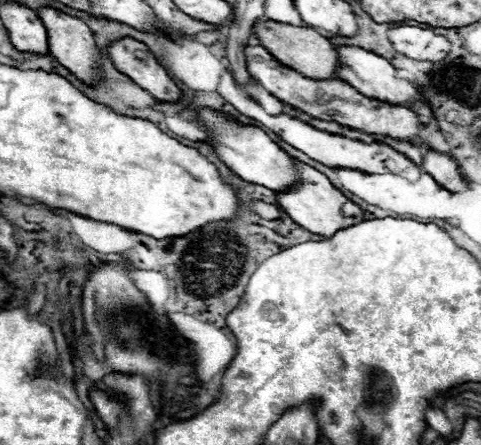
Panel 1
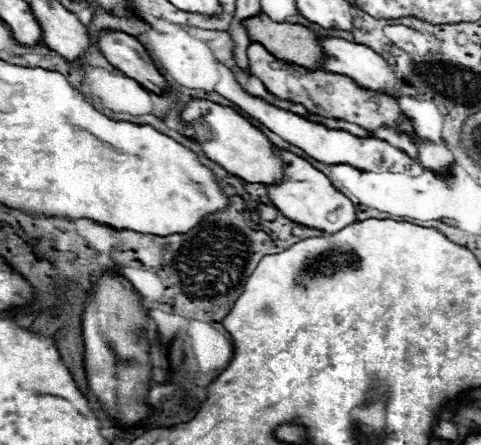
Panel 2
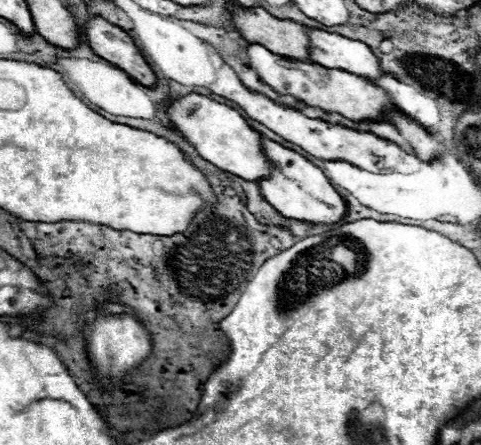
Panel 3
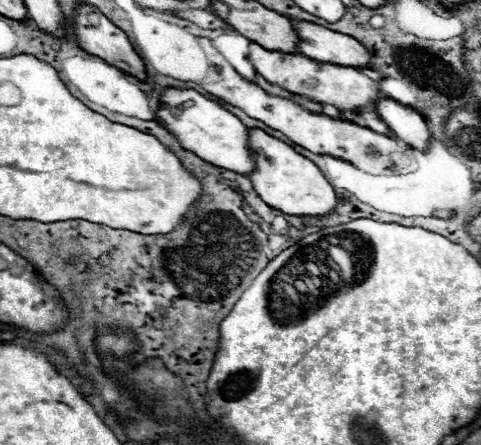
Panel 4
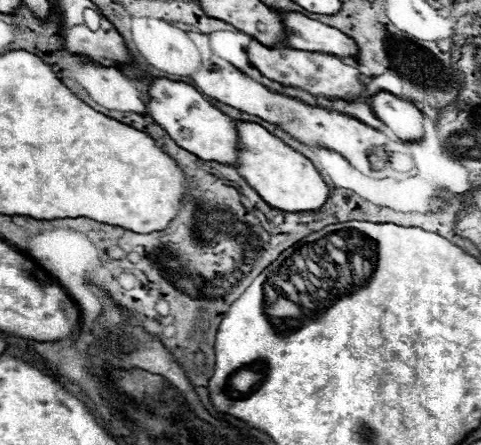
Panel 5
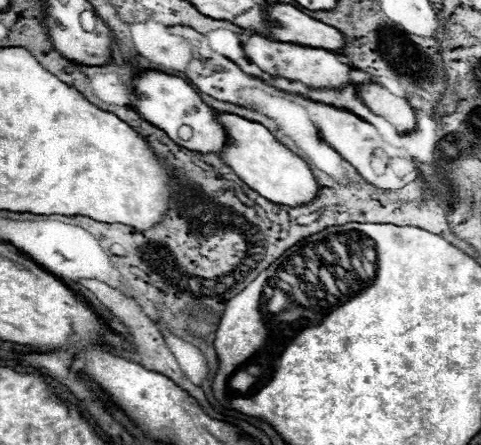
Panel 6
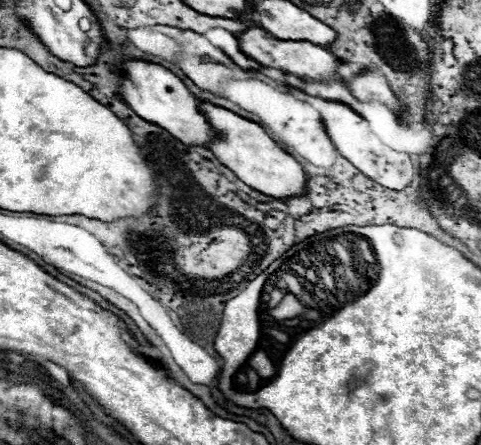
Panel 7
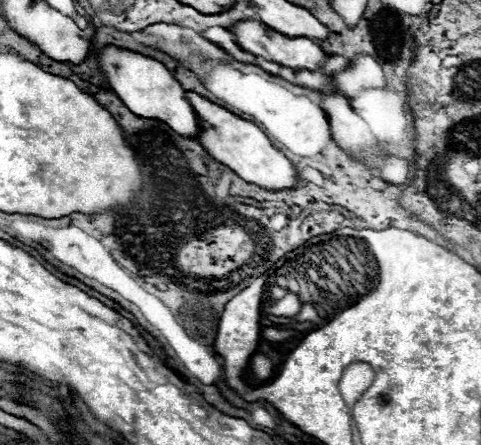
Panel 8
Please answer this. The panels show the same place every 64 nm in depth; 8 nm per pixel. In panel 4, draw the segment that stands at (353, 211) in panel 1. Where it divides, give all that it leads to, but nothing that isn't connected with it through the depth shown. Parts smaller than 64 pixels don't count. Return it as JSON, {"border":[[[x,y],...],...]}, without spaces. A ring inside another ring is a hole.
{"border":[[[258,128],[250,130],[250,148],[254,150],[258,168],[248,178],[254,184],[254,190],[258,192],[258,196],[270,208],[276,208],[288,216],[304,216],[304,218],[326,216],[336,210],[338,206],[336,192],[312,160],[304,158],[288,144],[280,142],[278,138],[268,136],[264,130],[258,130]]]}

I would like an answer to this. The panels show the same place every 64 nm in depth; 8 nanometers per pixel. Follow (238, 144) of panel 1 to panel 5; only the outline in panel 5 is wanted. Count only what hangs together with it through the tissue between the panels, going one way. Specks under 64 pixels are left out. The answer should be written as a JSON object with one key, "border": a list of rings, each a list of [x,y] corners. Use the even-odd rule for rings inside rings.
{"border":[[[158,78],[152,82],[148,94],[150,94],[148,116],[154,122],[158,122],[158,126],[162,126],[180,148],[196,154],[202,160],[214,160],[224,166],[238,164],[240,146],[238,146],[236,120],[232,120],[228,114],[210,104],[194,86]]]}

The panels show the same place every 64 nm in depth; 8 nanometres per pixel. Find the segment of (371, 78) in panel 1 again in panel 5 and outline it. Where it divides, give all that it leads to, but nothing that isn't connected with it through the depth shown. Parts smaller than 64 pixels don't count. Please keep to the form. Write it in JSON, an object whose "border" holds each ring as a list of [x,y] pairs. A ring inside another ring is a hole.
{"border":[[[280,12],[280,14],[286,22],[290,48],[332,54],[338,58],[356,58],[358,56],[356,42],[350,36],[342,34],[340,30],[330,28],[322,22],[310,20],[296,12]]]}

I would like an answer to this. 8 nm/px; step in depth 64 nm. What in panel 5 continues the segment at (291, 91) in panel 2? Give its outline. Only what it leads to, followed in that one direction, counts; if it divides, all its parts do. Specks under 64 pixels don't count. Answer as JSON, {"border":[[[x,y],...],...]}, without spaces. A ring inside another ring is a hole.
{"border":[[[252,40],[248,44],[248,60],[256,70],[260,70],[262,76],[280,82],[284,86],[300,88],[314,96],[324,96],[328,100],[356,100],[366,92],[366,84],[358,78],[360,72],[354,66],[344,64],[340,58],[326,56],[326,54],[310,54],[304,50],[274,46],[266,48],[258,40]]]}

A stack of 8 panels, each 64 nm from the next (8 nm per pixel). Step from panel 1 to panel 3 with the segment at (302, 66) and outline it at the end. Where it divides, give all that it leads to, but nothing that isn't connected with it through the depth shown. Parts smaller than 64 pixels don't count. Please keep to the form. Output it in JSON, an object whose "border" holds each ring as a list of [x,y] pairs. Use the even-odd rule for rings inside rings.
{"border":[[[236,6],[230,14],[234,26],[250,44],[262,44],[284,58],[310,62],[310,38],[306,26],[292,20],[278,20],[262,6],[252,10],[240,10]]]}

